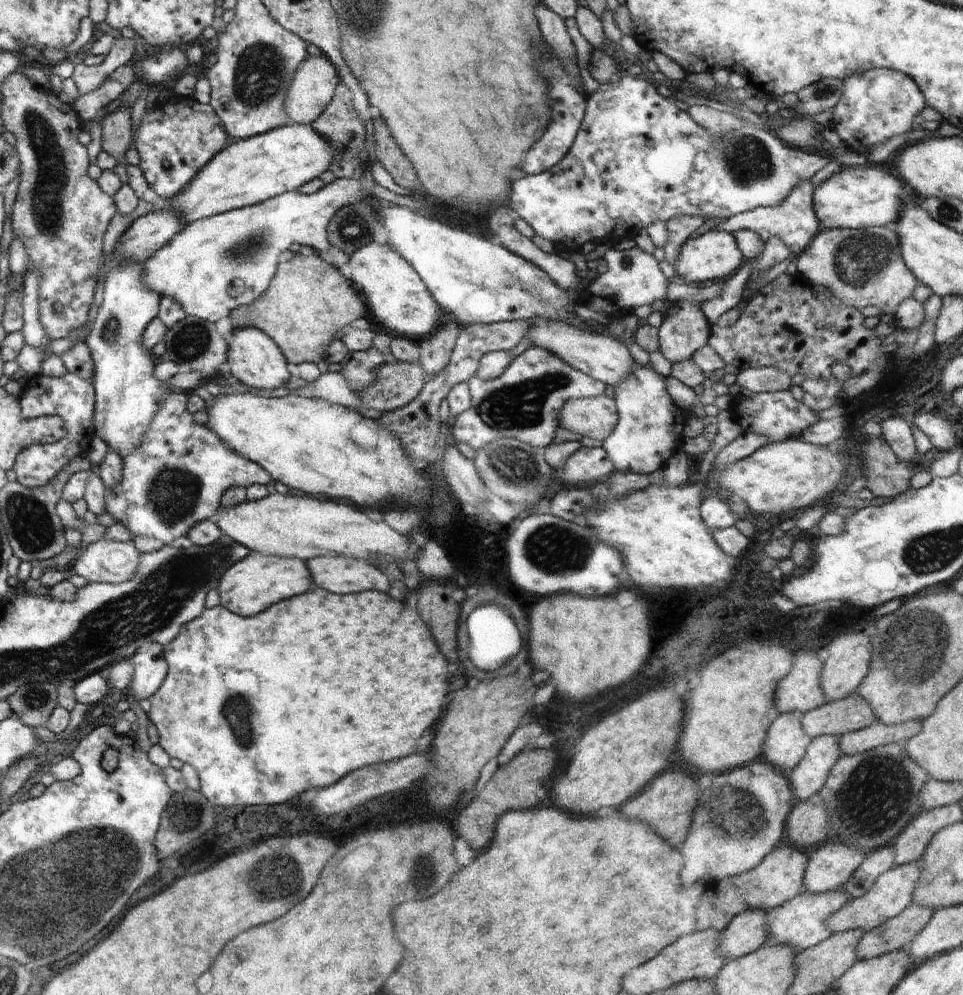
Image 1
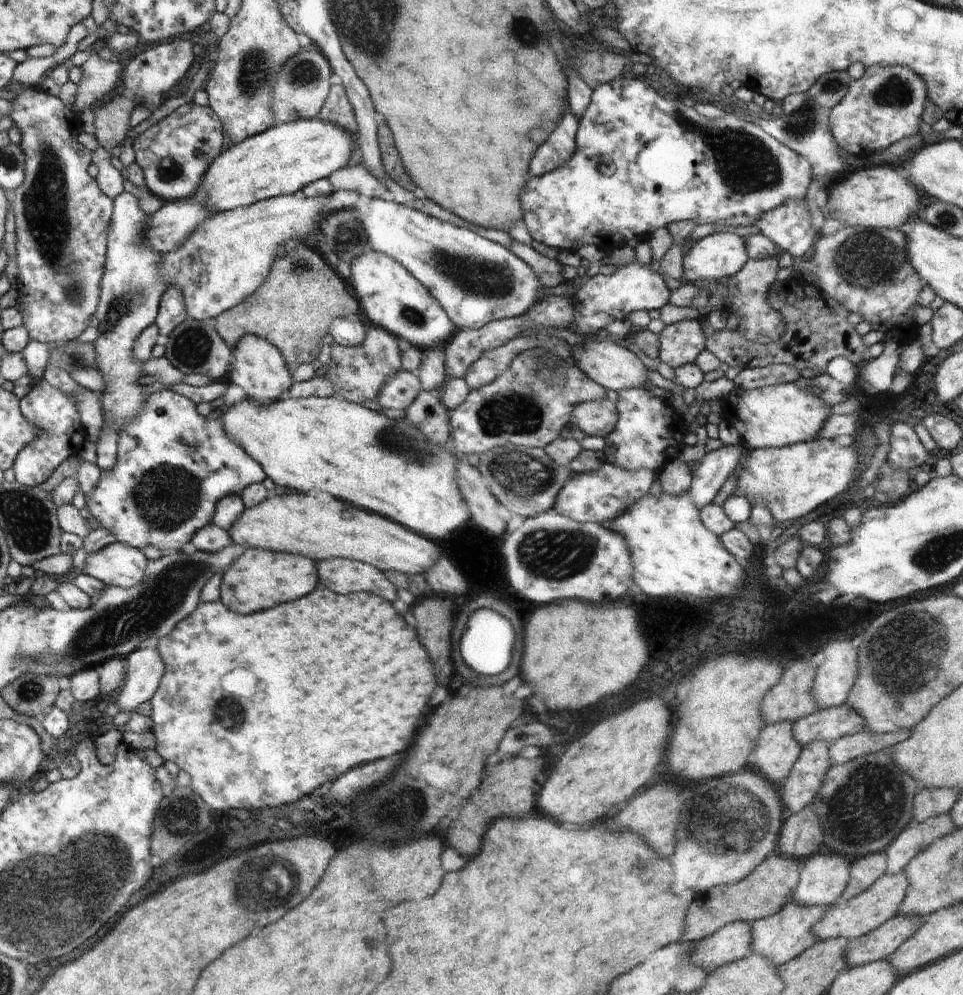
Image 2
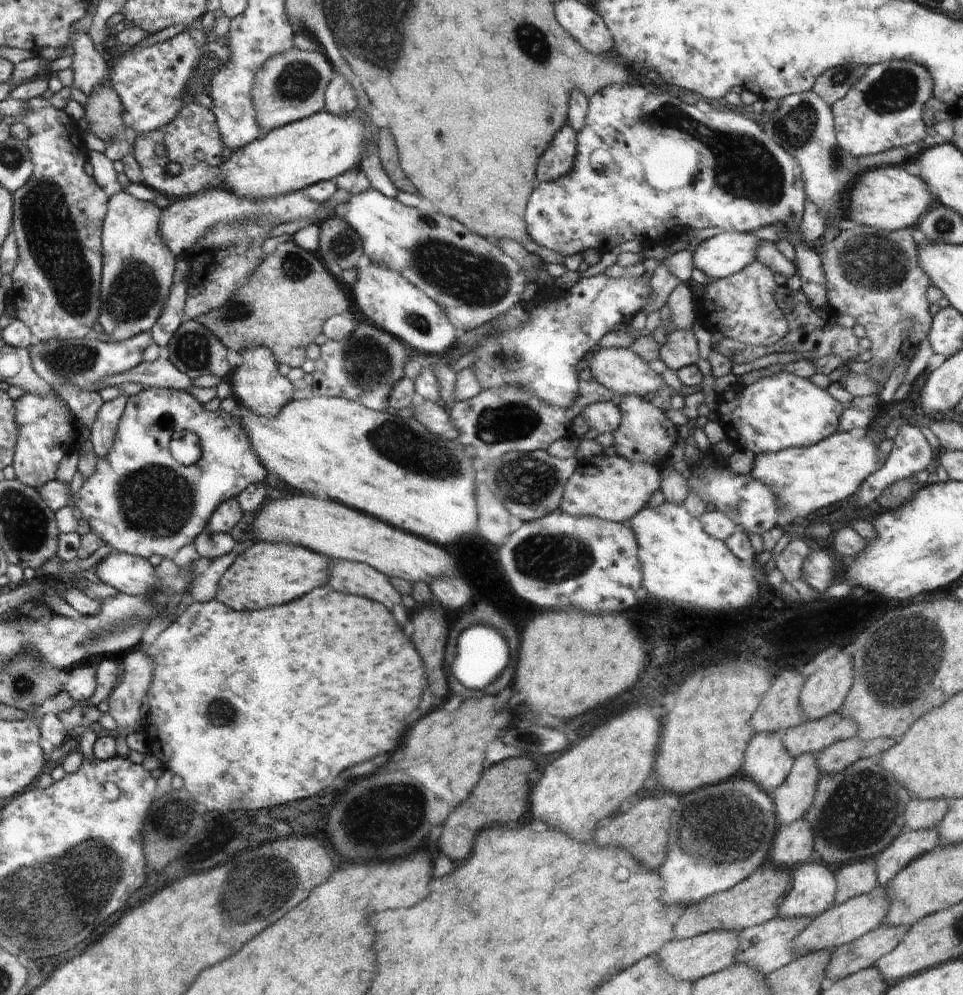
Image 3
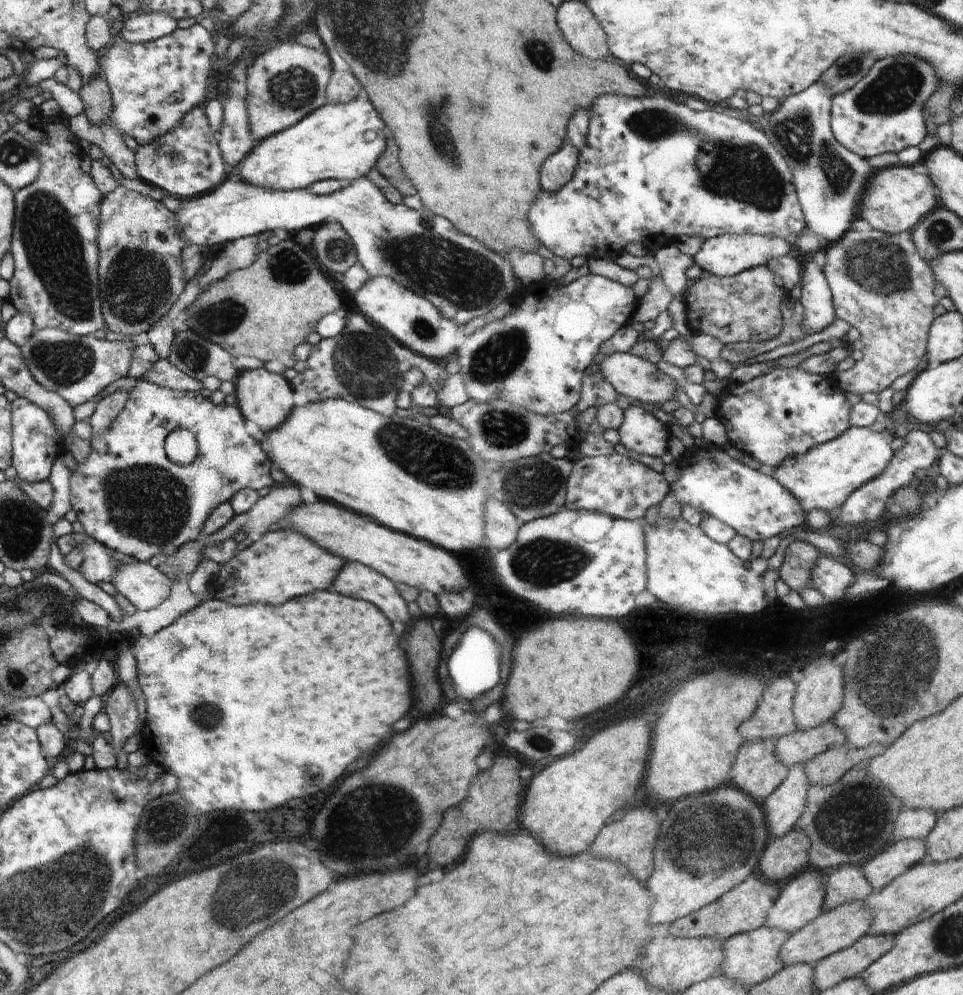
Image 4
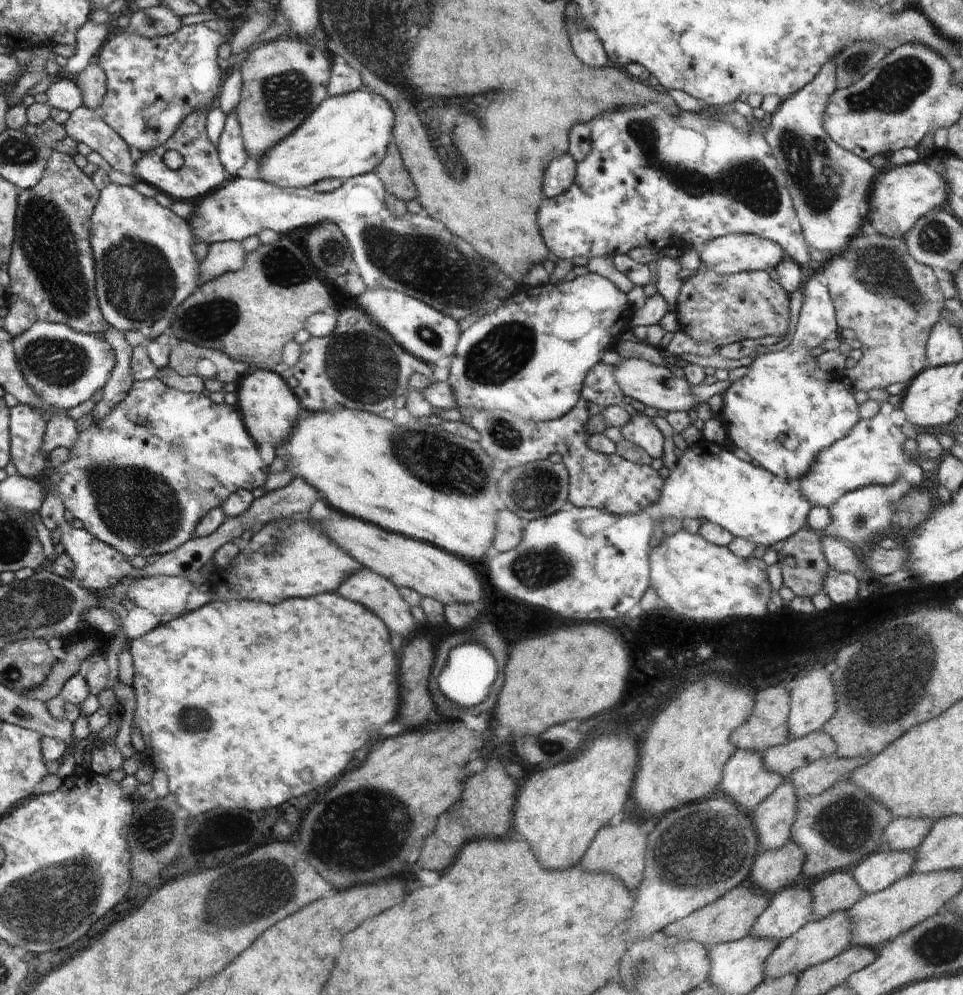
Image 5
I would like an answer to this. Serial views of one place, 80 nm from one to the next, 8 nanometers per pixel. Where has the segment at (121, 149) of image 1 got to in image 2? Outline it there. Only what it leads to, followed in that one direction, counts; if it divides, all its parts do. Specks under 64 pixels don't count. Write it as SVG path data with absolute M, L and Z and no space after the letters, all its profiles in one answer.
M126 95L108 100L104 107L100 106L97 112L94 111L94 135L100 147L112 154L113 150L125 142L130 129L130 115L137 106L137 100Z

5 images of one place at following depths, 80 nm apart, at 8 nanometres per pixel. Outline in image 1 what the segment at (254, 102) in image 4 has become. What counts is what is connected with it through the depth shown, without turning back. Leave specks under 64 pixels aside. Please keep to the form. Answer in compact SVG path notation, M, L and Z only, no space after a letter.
M324 54L302 62L285 98L289 122L311 125L332 102L338 75Z

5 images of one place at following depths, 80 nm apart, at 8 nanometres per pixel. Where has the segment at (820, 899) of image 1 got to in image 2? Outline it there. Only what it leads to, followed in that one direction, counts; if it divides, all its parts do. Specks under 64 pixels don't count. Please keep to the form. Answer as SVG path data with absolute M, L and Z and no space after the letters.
M839 902L830 905L802 906L798 903L788 903L780 912L756 919L753 922L752 953L768 957L776 966L780 966L810 948L817 942L811 933L812 927L824 916L824 913Z

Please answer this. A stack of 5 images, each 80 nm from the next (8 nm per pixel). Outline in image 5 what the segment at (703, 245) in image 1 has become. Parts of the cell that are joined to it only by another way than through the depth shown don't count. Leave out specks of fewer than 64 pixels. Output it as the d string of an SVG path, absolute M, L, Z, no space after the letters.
M734 233L713 238L704 244L698 254L702 267L716 271L719 275L750 271L770 271L771 268L774 268L786 257L784 249L776 241L772 242L770 239L746 233Z

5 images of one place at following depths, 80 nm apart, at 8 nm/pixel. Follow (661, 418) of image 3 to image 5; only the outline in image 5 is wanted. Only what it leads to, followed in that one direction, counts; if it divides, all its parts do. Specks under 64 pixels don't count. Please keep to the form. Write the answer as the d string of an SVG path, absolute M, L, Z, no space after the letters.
M643 412L630 415L621 431L625 441L644 449L653 459L662 458L664 437L648 415Z

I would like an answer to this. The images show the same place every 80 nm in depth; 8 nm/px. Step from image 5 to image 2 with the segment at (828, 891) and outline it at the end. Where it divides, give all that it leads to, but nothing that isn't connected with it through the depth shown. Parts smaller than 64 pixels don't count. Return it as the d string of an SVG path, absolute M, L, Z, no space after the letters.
M885 851L853 860L850 880L844 889L840 902L847 901L870 888L876 880L885 874L886 869L887 856L885 855Z

